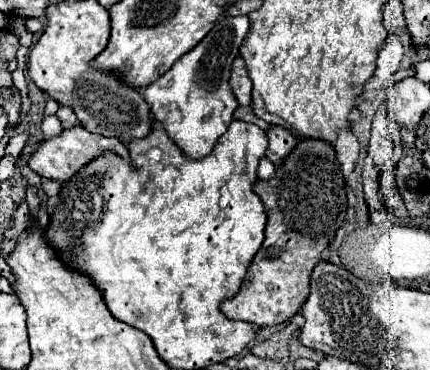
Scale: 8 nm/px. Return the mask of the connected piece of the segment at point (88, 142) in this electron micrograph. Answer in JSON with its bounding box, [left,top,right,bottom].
[29,123,129,181]

